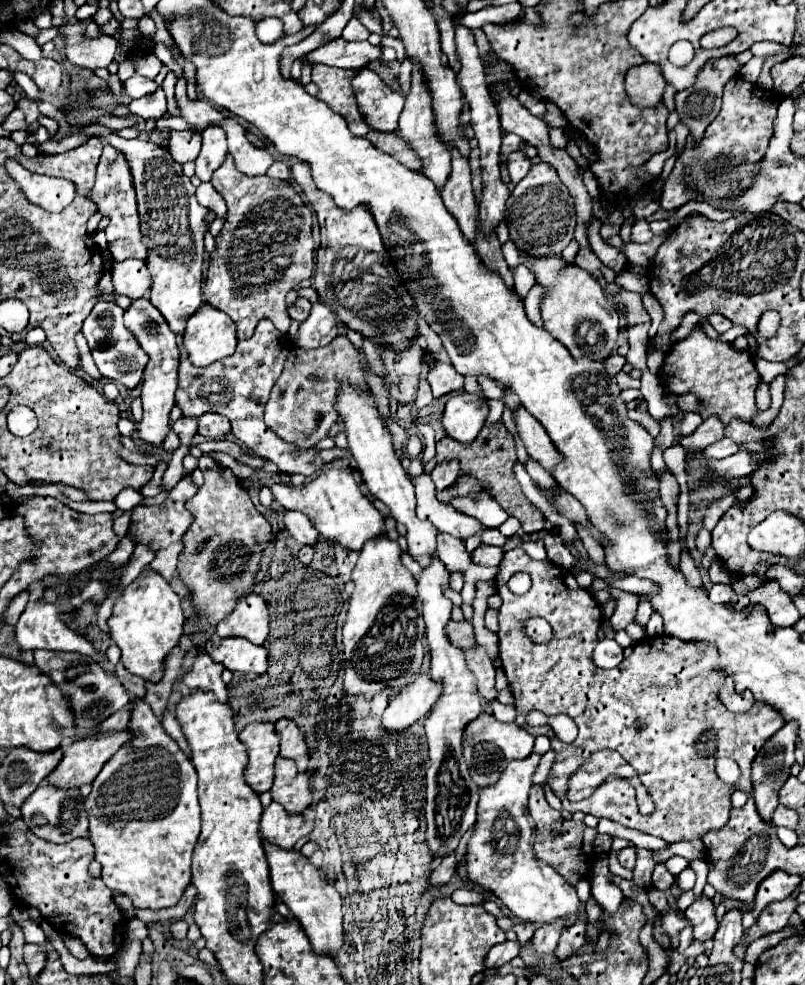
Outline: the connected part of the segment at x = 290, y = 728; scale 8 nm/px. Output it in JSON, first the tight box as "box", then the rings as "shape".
{"box":[276,718,308,772],"shape":[[[282,718],[276,722],[276,734],[280,736],[280,756],[294,760],[296,768],[300,772],[306,772],[306,768],[308,768],[308,746],[306,746],[304,734],[298,730],[298,726],[292,720]]]}

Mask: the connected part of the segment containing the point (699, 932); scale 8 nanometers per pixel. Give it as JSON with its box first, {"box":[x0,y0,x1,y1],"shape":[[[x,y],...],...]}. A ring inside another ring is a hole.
{"box":[686,896,716,942],"shape":[[[698,896],[688,908],[686,912],[688,920],[692,922],[694,928],[694,938],[704,942],[708,938],[712,938],[712,934],[716,932],[716,914],[714,914],[714,900],[708,896]]]}

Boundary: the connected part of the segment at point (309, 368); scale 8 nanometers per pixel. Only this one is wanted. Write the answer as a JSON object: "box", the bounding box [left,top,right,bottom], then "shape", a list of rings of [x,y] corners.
{"box":[264,336,378,448],"shape":[[[338,336],[328,346],[316,350],[294,348],[290,350],[284,370],[272,388],[270,400],[266,402],[264,422],[282,440],[312,448],[322,438],[326,438],[330,434],[330,428],[340,420],[340,414],[336,412],[336,394],[342,382],[350,382],[360,392],[370,394],[372,400],[378,400],[368,384],[368,374],[372,374],[372,368],[366,354],[358,346],[354,346],[348,336]]]}

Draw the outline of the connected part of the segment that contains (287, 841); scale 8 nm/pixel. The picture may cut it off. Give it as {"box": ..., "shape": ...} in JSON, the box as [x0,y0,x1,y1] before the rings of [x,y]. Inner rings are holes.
{"box":[260,802,314,850],"shape":[[[272,802],[262,812],[260,820],[260,834],[266,842],[282,848],[292,850],[294,844],[312,832],[314,824],[304,816],[288,814],[278,802]]]}

